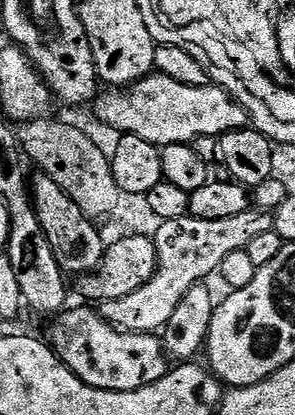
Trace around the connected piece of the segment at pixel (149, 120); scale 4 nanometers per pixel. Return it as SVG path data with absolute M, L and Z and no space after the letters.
M157 71L129 86L128 91L114 87L103 92L93 102L92 109L98 112L99 119L108 128L115 129L115 134L131 133L159 147L189 145L197 142L197 137L217 139L232 129L245 129L248 125L246 108L238 104L226 90L219 89L213 83L188 87Z

